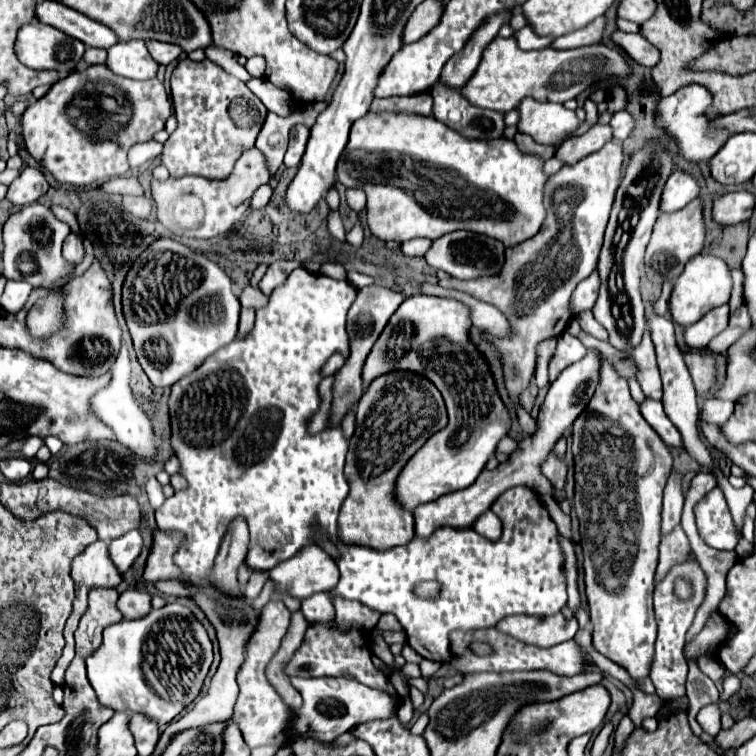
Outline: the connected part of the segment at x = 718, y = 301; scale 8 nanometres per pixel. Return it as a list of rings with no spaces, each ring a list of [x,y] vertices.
[[[697,254],[683,270],[683,274],[675,280],[671,298],[669,298],[669,312],[673,322],[679,326],[691,326],[695,320],[701,320],[711,308],[727,304],[731,294],[731,274],[727,264],[711,254]]]

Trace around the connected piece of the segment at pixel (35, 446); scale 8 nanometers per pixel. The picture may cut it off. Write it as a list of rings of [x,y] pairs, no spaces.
[[[31,436],[31,438],[27,438],[27,442],[25,442],[23,450],[21,450],[21,456],[27,458],[27,460],[35,458],[37,450],[43,446],[43,440],[45,440],[45,438],[39,438],[39,436]]]

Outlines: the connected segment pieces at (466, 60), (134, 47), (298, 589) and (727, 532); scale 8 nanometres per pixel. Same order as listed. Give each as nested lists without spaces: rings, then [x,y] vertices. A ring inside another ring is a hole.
[[[491,16],[491,20],[487,20],[487,24],[483,24],[483,28],[475,32],[475,36],[471,36],[465,48],[457,52],[455,56],[451,56],[451,60],[445,64],[441,72],[441,82],[445,82],[447,86],[455,90],[465,86],[471,74],[477,70],[485,46],[497,36],[497,32],[501,30],[505,22],[509,22],[509,18],[511,16]]]
[[[143,40],[117,42],[115,46],[111,46],[107,56],[107,66],[115,74],[135,78],[135,80],[153,78],[159,68],[159,64],[147,52],[147,46]]]
[[[319,546],[301,548],[295,558],[271,568],[271,580],[277,582],[277,592],[289,592],[297,598],[307,598],[315,592],[331,590],[339,582],[339,568],[329,554]]]
[[[719,488],[711,490],[699,504],[695,504],[699,536],[707,546],[717,550],[735,550],[737,546],[737,528],[729,514],[725,496]]]

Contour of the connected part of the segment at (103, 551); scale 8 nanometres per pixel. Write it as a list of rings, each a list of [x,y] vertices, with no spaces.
[[[97,540],[97,542],[89,544],[89,548],[87,548],[85,552],[81,552],[79,556],[75,556],[75,560],[71,562],[71,578],[73,578],[73,582],[75,582],[75,602],[73,602],[73,612],[71,612],[71,616],[69,616],[69,620],[67,620],[67,624],[65,624],[65,632],[63,632],[63,634],[65,634],[63,656],[59,658],[57,666],[55,666],[53,672],[51,672],[51,680],[53,680],[53,684],[57,684],[57,686],[63,686],[63,674],[65,674],[69,662],[71,662],[73,656],[75,656],[75,640],[73,640],[73,632],[77,630],[79,618],[81,618],[83,612],[87,610],[87,594],[89,594],[89,590],[95,588],[95,586],[115,588],[115,586],[121,582],[121,574],[119,574],[117,568],[113,566],[111,558],[109,558],[109,554],[107,554],[107,544],[105,544],[103,540]]]

